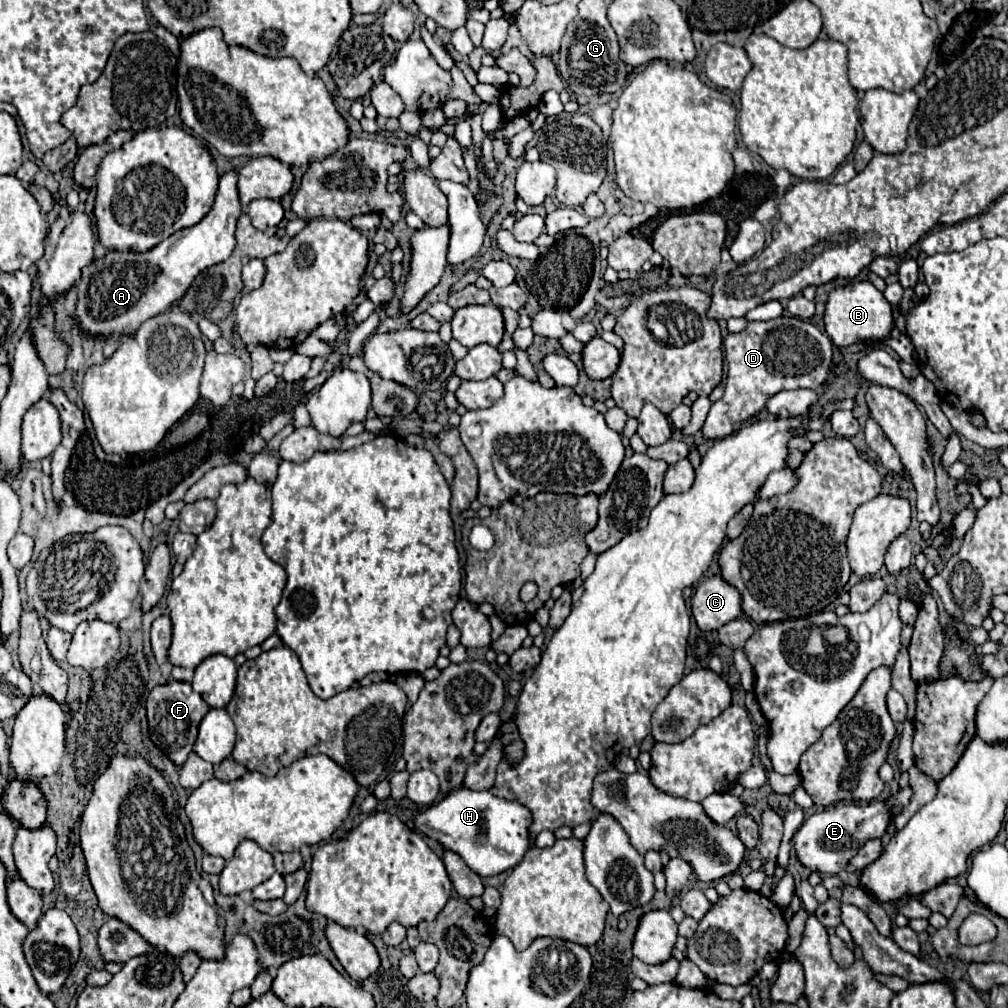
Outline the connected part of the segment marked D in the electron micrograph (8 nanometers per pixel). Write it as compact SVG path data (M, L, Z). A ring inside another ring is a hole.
M782 315L770 321L750 321L744 331L730 333L724 339L724 351L728 361L726 391L708 411L702 425L704 439L722 439L736 433L744 421L762 413L768 399L778 391L822 387L830 375L834 345L816 325L798 317Z

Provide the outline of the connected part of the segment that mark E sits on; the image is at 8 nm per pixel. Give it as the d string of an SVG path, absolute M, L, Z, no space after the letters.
M874 801L874 803L840 803L836 807L824 809L822 813L814 813L808 817L800 831L794 833L794 849L798 861L818 873L836 875L842 871L850 859L858 853L858 849L868 841L886 835L890 825L890 803Z

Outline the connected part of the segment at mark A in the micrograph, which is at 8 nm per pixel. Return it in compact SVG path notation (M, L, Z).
M236 171L224 173L210 213L200 223L184 231L176 231L154 249L144 253L108 251L106 257L92 261L82 271L82 279L76 283L78 303L74 317L82 331L94 335L132 335L146 319L172 307L200 271L228 259L236 247L234 229L242 215L236 181Z

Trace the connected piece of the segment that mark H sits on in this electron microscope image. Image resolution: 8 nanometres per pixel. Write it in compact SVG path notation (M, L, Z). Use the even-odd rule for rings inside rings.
M458 787L458 789L450 791L448 795L444 795L438 803L432 803L432 805L416 811L412 815L412 823L414 823L414 829L420 831L422 835L438 841L448 851L458 853L462 857L462 861L482 877L498 875L502 871L516 867L520 863L522 855L530 849L530 841L532 841L528 835L528 827L532 823L532 815L528 815L528 807L524 807L520 803L508 803L506 799L496 799L486 789L474 791L468 787Z

